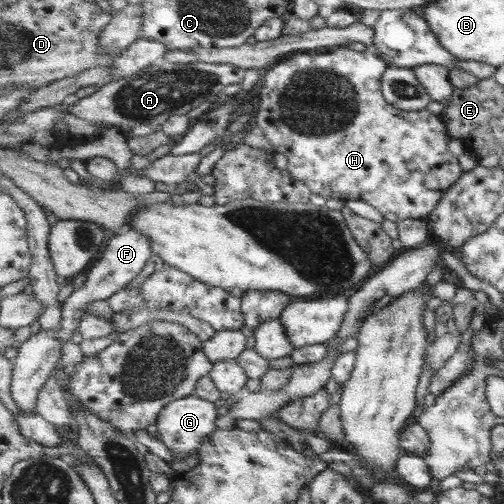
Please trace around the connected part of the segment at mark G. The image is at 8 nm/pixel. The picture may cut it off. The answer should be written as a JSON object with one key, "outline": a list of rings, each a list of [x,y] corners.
{"outline":[[[195,394],[180,398],[169,403],[161,411],[156,424],[159,433],[158,440],[173,452],[174,458],[185,460],[189,455],[197,455],[199,448],[217,431],[217,418],[219,418],[219,414],[217,414],[217,406],[213,401]]]}

